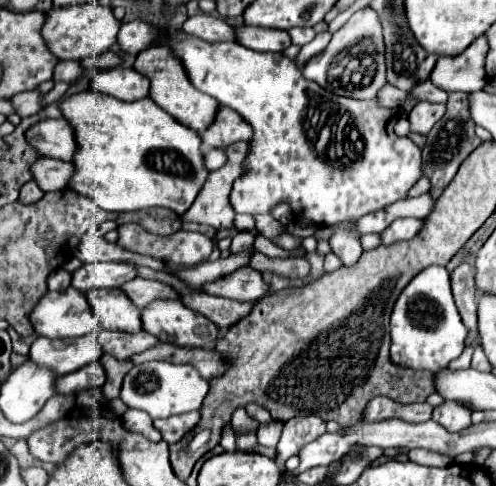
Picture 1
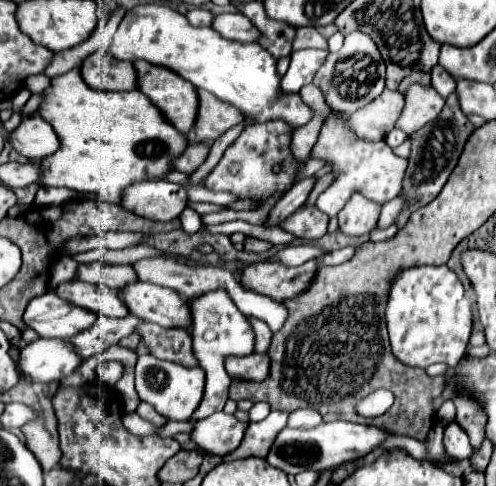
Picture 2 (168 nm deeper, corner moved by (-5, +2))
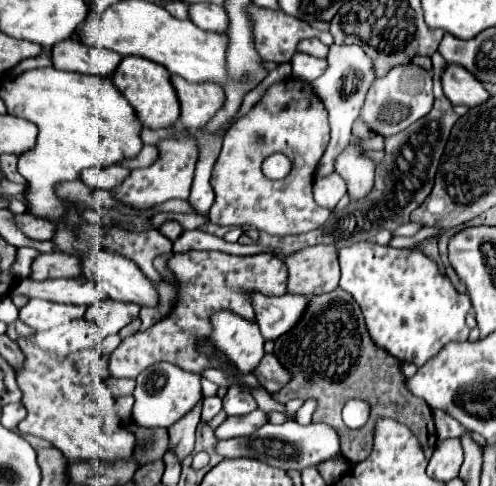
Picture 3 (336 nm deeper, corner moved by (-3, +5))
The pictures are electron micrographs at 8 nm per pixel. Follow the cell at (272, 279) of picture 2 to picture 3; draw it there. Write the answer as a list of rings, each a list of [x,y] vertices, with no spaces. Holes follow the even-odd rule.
[[[312,246],[284,258],[288,266],[288,292],[318,296],[338,288],[340,266],[334,246]]]

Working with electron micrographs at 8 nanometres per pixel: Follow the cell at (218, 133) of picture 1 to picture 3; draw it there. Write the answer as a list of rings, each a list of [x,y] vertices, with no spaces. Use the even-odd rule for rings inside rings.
[[[172,76],[172,86],[180,100],[178,122],[190,132],[200,130],[224,104],[224,90],[220,84],[190,84],[180,76]]]

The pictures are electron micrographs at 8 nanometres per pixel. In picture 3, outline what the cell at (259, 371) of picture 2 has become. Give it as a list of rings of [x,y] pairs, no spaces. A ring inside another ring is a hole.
[[[266,354],[260,362],[260,368],[254,372],[254,376],[260,380],[260,384],[270,392],[278,392],[284,384],[290,382],[292,374],[278,362],[274,354]]]

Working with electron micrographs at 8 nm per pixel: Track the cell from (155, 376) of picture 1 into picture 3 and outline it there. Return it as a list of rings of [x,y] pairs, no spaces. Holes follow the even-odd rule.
[[[160,362],[138,374],[132,396],[134,396],[132,420],[138,422],[138,426],[170,428],[200,402],[200,398],[202,398],[200,376],[192,374],[192,372],[184,372],[176,364]]]

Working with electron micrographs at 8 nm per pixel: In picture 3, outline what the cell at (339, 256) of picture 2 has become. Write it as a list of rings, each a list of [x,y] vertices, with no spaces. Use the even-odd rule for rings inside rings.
[[[360,242],[352,246],[338,248],[340,252],[340,268],[342,268],[342,278],[340,278],[340,288],[356,300],[364,314],[364,322],[368,328],[368,334],[392,356],[398,360],[412,362],[416,366],[428,362],[440,348],[448,342],[460,342],[468,340],[468,326],[466,326],[466,314],[472,308],[468,294],[458,294],[450,280],[440,272],[438,264],[430,260],[420,248],[390,248],[390,246],[380,246],[374,242]]]

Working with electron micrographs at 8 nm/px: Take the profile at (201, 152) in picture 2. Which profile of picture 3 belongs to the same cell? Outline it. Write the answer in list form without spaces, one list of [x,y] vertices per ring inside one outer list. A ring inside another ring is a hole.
[[[146,146],[140,150],[140,154],[136,154],[134,158],[126,158],[126,160],[120,160],[118,166],[124,166],[128,170],[136,170],[136,168],[144,168],[144,166],[150,166],[154,160],[156,160],[158,152],[154,146]]]

